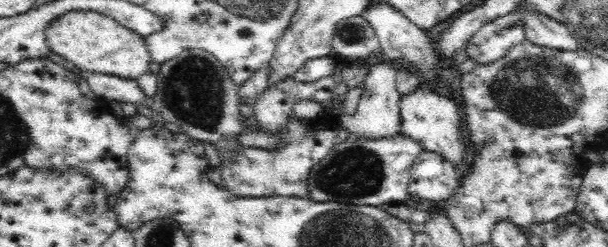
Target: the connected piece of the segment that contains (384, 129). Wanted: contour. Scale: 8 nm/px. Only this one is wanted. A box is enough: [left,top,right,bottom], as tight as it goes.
[339,62,401,140]

